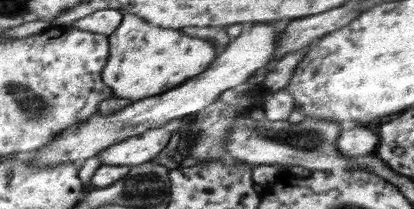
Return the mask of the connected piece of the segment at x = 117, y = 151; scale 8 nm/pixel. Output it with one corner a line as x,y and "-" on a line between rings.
169,127
154,128
107,147
98,154
101,165
137,166
156,158
170,141

